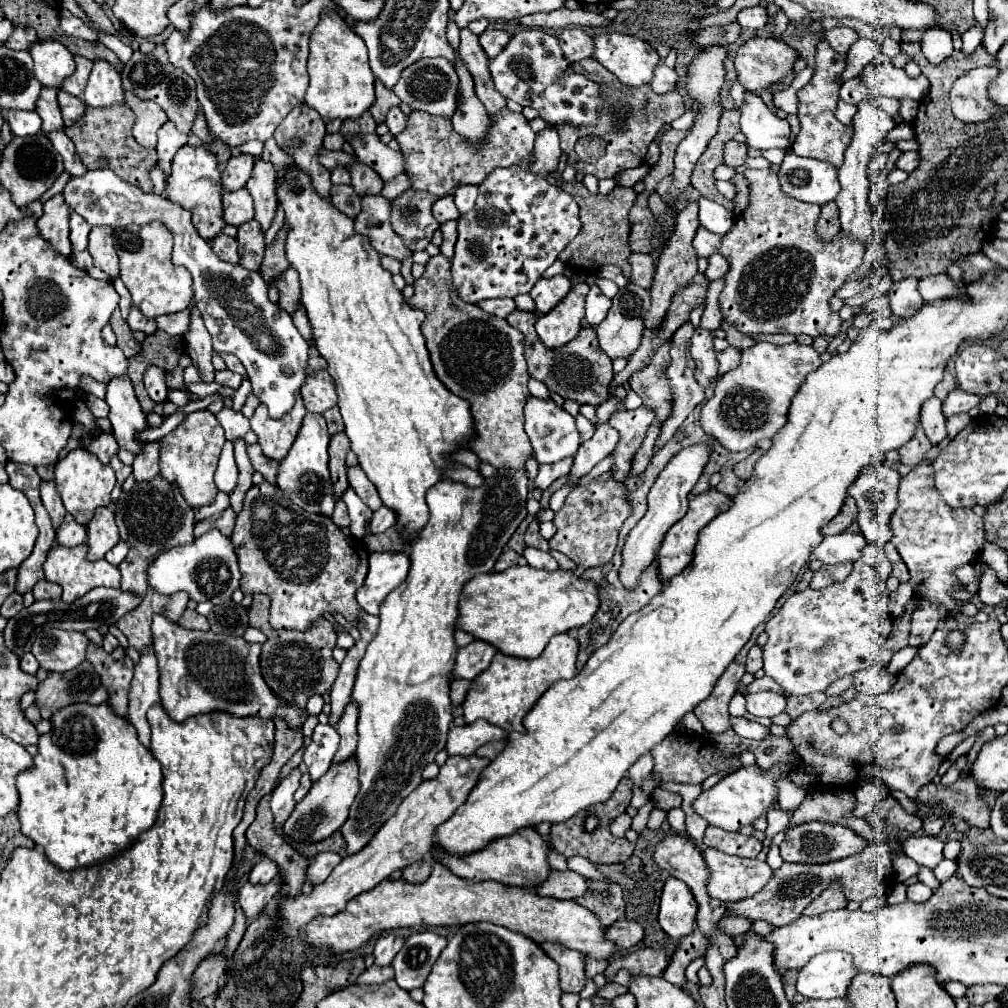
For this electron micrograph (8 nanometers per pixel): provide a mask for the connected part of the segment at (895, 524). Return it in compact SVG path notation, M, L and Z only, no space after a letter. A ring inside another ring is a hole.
M918 465L900 481L898 489L898 509L890 519L892 543L898 549L910 571L910 585L914 589L920 607L914 609L910 617L910 645L924 645L938 621L946 619L958 601L952 597L952 589L960 583L956 569L966 563L976 563L980 551L986 543L984 523L972 509L950 509L946 501L932 489L932 467Z

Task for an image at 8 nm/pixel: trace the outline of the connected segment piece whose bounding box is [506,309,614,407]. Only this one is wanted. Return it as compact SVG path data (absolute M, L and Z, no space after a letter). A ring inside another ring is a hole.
M514 309L506 319L508 319L508 323L512 327L520 329L524 333L524 337L526 337L524 355L526 355L526 361L528 361L528 373L530 373L530 377L542 381L548 387L548 391L558 393L564 399L578 401L580 405L590 403L590 405L598 407L598 405L602 405L608 399L608 385L610 385L610 381L614 377L612 359L600 349L598 339L596 339L596 333L594 333L592 327L584 327L564 347L546 349L544 343L538 337L536 329L534 329L534 323L538 319L538 315L534 311Z

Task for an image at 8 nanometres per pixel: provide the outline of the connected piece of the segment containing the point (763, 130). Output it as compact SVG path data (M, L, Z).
M746 93L746 105L740 109L742 133L748 139L748 147L756 151L766 151L780 147L790 153L790 125L786 119L778 118L760 96Z

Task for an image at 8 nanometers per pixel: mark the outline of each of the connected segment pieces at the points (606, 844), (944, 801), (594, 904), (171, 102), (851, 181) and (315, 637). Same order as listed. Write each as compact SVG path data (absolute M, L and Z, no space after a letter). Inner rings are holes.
M624 777L624 781L620 781L618 789L612 793L612 797L608 801L604 801L600 805L592 805L592 809L586 809L584 813L578 813L576 817L572 817L564 823L552 825L550 843L552 843L554 851L562 853L564 857L574 857L574 855L586 857L596 865L610 865L610 863L626 861L632 855L634 845L626 839L612 837L612 833L608 831L608 823L612 817L620 815L620 811L626 811L630 799L632 799L632 781L630 781L630 777Z
M968 769L960 771L958 781L950 787L940 786L938 788L934 783L924 785L920 789L920 803L940 803L953 816L968 821L972 827L980 827L980 829L990 827L988 825L990 809L984 803L980 803L978 791L976 791L976 781L968 773Z
M590 881L590 889L584 897L576 899L580 905L590 909L604 927L614 925L622 915L624 915L624 899L622 899L622 889L620 885L612 883L598 883Z
M158 45L158 49L154 49L148 55L142 55L140 51L134 51L132 59L126 63L124 71L122 71L122 85L126 91L132 91L138 99L142 101L154 101L156 105L160 105L166 115L170 117L170 121L176 125L178 131L192 135L192 127L194 127L194 119L198 115L200 103L196 99L196 89L194 89L194 79L184 75L182 69L176 69L166 53L164 47Z
M866 97L864 101L858 103L858 113L856 113L852 125L854 125L854 137L852 137L850 147L846 149L846 159L844 159L842 167L838 169L838 179L842 185L842 191L840 191L840 197L836 199L836 205L840 209L842 231L860 239L860 243L868 245L874 239L874 229L872 229L870 213L868 213L868 205L866 205L866 197L868 197L868 189L870 189L868 165L876 153L878 143L882 143L886 139L888 131L894 127L894 121L888 113L884 113L880 107L870 103L870 99Z
M254 595L254 605L248 613L248 625L260 629L268 639L262 645L260 665L264 679L280 697L288 697L288 701L298 701L298 705L306 705L308 697L314 693L324 693L332 687L334 679L338 677L340 665L332 657L332 649L336 645L336 633L328 621L318 621L312 625L308 633L296 631L276 631L268 623L268 609L270 599L264 595Z

